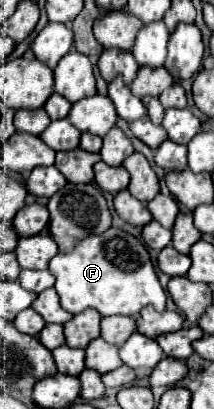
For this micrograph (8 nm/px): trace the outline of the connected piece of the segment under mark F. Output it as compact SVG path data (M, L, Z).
M109 228L101 236L89 236L81 240L69 254L53 256L49 270L57 278L55 290L61 298L61 306L71 314L95 308L101 316L133 316L149 304L157 312L165 310L167 296L159 284L149 252L141 240L119 228Z

